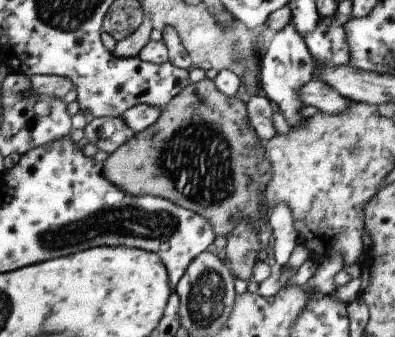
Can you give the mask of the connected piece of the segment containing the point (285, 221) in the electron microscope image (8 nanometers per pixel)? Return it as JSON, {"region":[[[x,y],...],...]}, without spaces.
{"region":[[[278,201],[269,211],[267,221],[274,238],[272,247],[274,261],[283,267],[297,244],[297,232],[293,228],[292,215],[288,204]]]}

